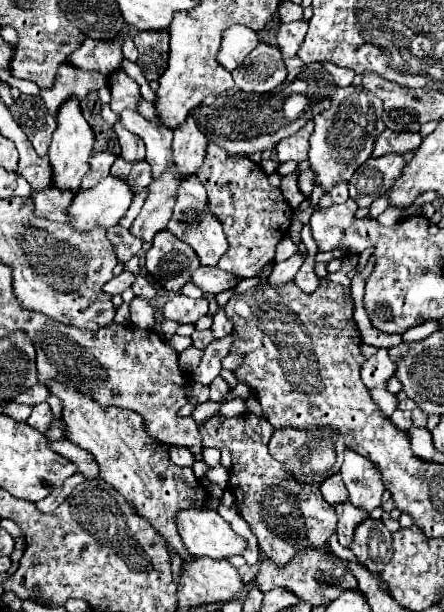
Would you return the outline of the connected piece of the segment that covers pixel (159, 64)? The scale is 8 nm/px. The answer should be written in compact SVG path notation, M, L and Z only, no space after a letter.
M139 31L133 37L139 59L137 65L141 67L147 81L159 79L165 71L169 59L169 33L167 31Z

